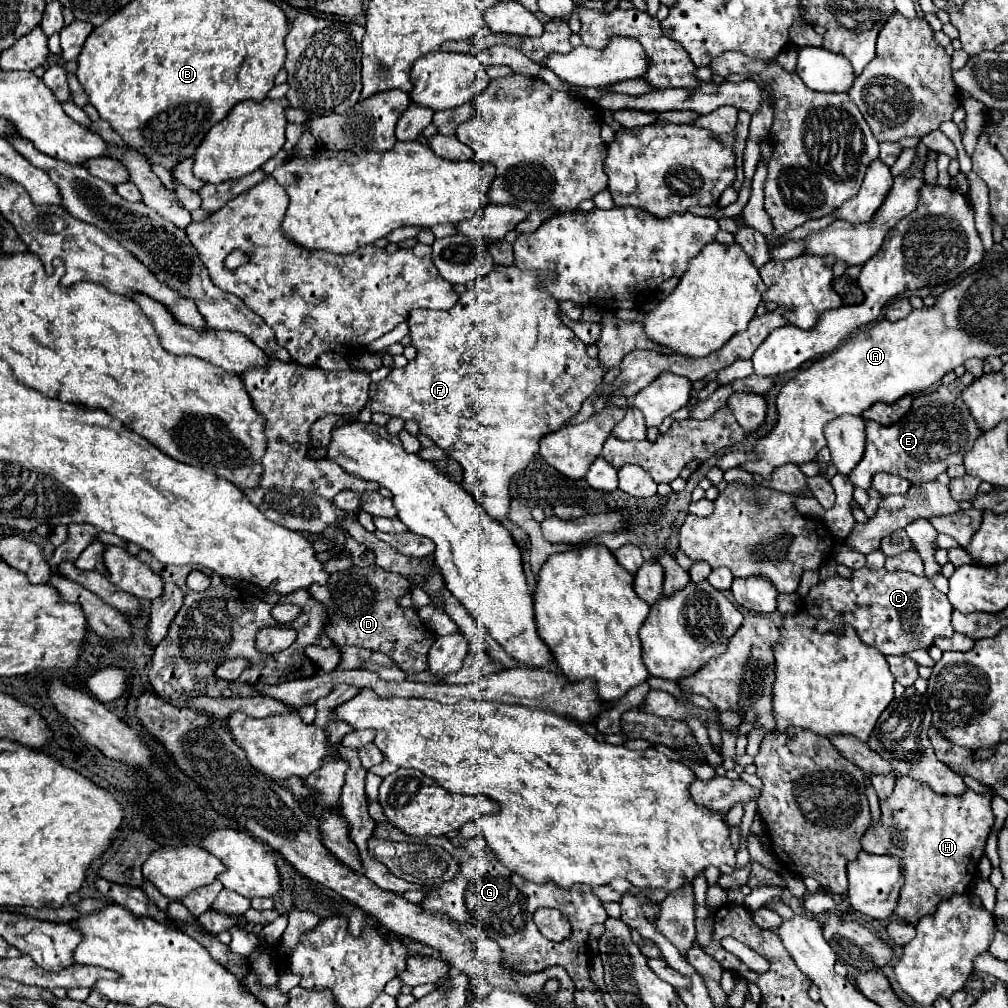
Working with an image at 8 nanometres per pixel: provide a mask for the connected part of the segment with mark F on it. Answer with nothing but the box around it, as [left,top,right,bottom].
[370,266,606,522]

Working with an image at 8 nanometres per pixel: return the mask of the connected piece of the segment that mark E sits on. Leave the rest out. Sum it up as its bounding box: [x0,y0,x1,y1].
[850,374,982,490]

